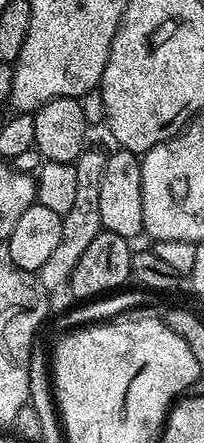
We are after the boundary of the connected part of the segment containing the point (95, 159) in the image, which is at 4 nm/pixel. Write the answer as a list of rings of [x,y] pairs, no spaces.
[[[85,149],[79,154],[74,164],[77,169],[77,194],[73,200],[73,206],[69,208],[69,213],[62,215],[61,242],[57,244],[57,250],[49,256],[49,261],[45,261],[45,265],[41,265],[37,273],[38,286],[47,293],[50,293],[54,287],[68,286],[77,261],[81,261],[81,253],[89,249],[93,237],[97,237],[103,230],[99,202],[101,201],[101,177],[105,173],[107,155],[104,152]]]

